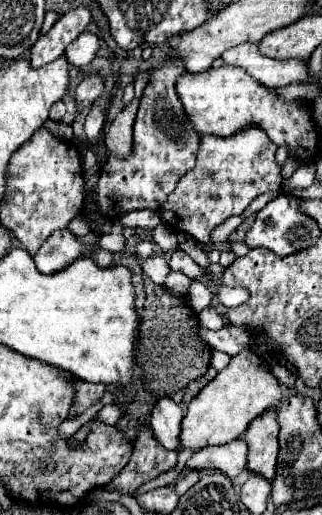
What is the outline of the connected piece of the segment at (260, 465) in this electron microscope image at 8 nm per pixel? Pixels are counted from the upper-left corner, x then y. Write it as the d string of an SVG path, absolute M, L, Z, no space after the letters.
M270 410L256 418L244 432L244 440L248 444L246 468L270 482L276 476L274 466L278 456L278 430L280 426L276 426L276 412Z

